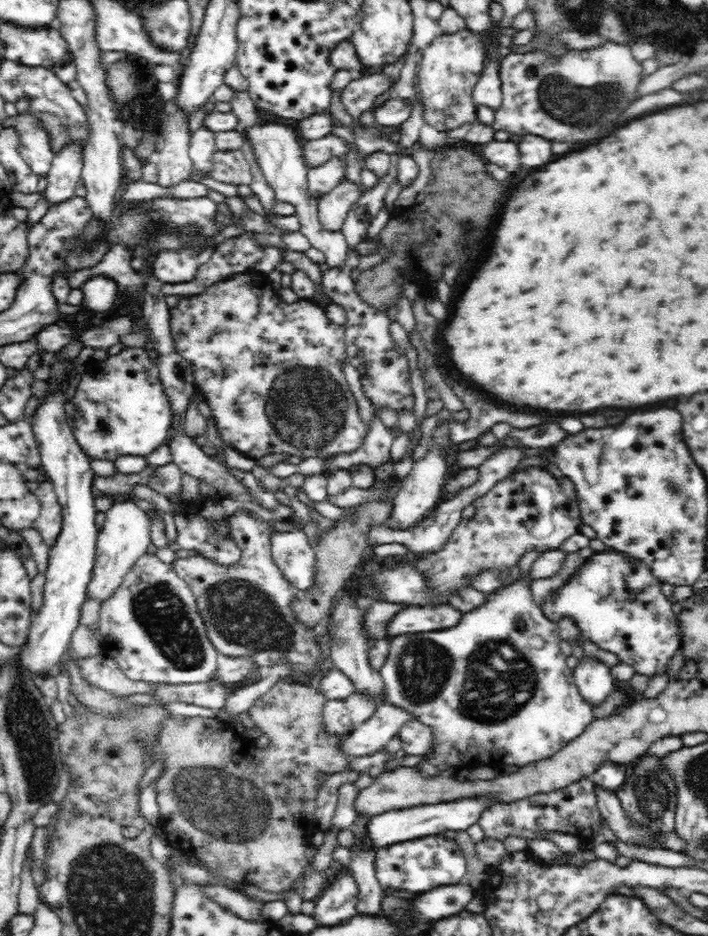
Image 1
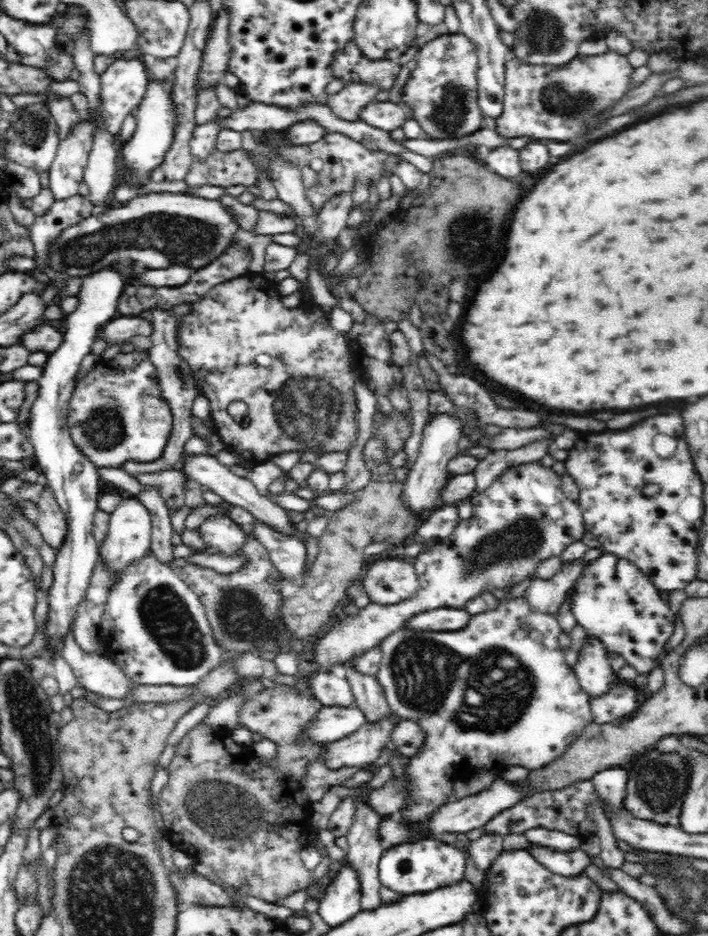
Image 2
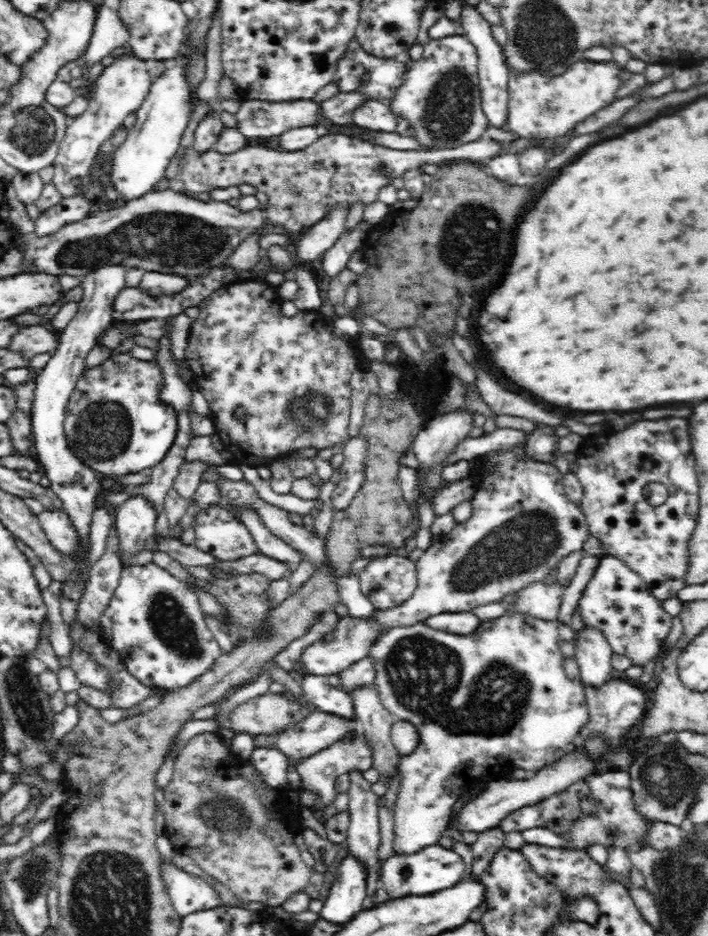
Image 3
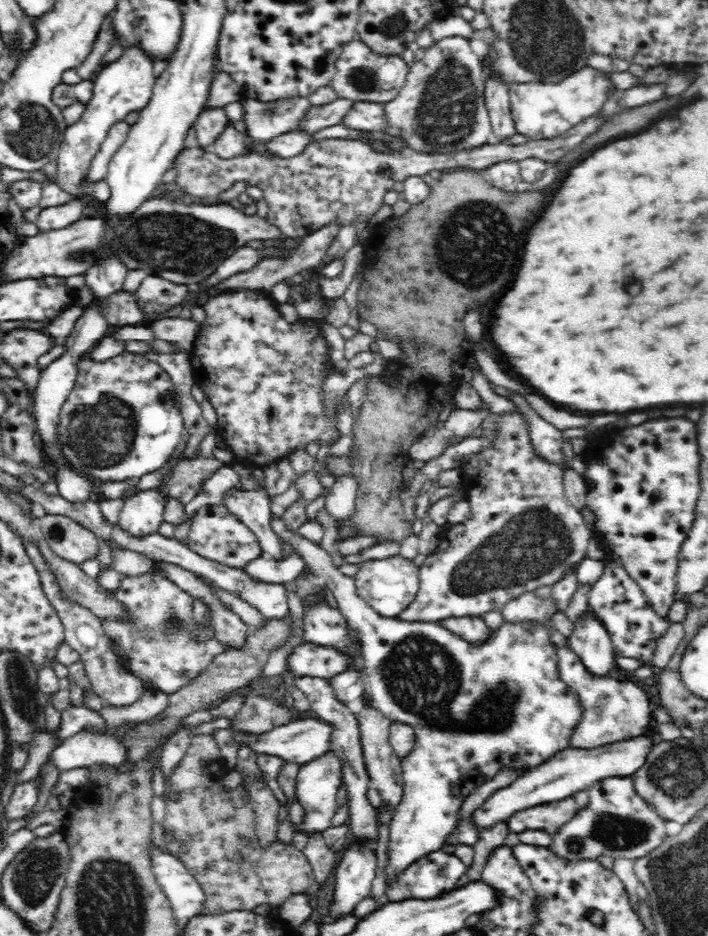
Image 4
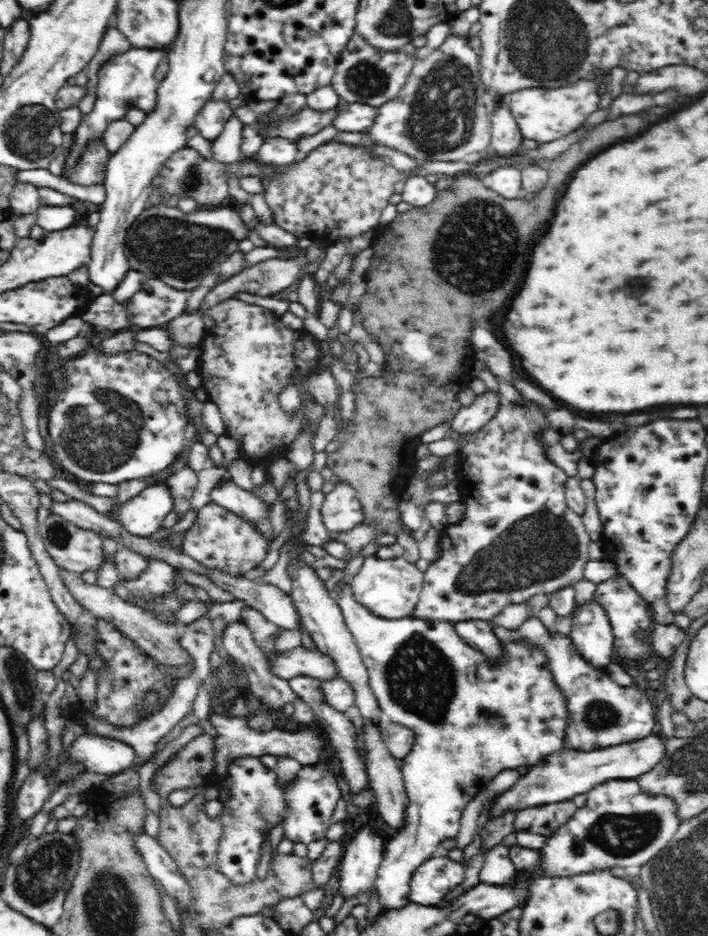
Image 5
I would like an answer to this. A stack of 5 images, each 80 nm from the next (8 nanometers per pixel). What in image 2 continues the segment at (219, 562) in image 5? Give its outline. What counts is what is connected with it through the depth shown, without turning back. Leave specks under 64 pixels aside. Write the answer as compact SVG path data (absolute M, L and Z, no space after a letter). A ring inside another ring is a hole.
M224 510L204 518L200 526L200 539L208 554L240 554L248 537L246 527L232 521Z

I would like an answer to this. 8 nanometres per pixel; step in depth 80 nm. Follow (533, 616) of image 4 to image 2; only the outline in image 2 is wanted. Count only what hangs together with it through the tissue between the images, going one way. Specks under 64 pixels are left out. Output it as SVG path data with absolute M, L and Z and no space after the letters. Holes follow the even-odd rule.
M582 559L566 565L556 576L548 580L534 577L530 579L526 589L526 599L534 611L556 616L564 602L564 597L570 591L572 584L583 574Z

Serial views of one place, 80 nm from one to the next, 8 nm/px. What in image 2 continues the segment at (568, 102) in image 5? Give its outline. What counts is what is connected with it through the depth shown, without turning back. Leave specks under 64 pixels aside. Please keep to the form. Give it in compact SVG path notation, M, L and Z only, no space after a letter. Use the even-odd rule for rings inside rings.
M610 50L602 56L580 56L574 57L567 61L561 67L530 65L518 63L516 58L508 61L505 72L505 97L503 100L503 111L495 120L497 124L497 132L505 138L518 138L523 136L532 136L532 138L546 138L546 140L567 141L568 138L580 136L584 132L584 124L588 122L590 116L600 114L602 110L610 108L619 99L622 99L622 94L628 93L630 88L630 74L634 72L634 68L628 64L628 60L624 58L620 52ZM554 94L564 94L570 102L572 110L566 112L562 108L558 108L556 102L552 102Z

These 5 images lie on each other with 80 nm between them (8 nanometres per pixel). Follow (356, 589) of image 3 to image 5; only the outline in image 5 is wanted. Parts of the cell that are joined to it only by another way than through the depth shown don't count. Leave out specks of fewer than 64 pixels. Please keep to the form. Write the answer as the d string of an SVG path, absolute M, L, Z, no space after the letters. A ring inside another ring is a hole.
M350 584L344 586L336 601L360 649L368 684L379 708L388 720L408 728L415 735L413 747L402 759L401 766L410 800L405 818L407 823L386 841L385 854L373 882L380 912L386 913L387 910L402 909L414 903L408 895L408 888L415 869L432 857L443 840L456 839L462 812L483 787L488 786L503 770L531 768L542 762L545 756L563 749L569 708L565 694L551 678L549 658L544 650L528 644L525 638L502 641L500 660L493 665L482 652L474 650L461 639L450 621L412 616L396 620L378 617L358 603Z

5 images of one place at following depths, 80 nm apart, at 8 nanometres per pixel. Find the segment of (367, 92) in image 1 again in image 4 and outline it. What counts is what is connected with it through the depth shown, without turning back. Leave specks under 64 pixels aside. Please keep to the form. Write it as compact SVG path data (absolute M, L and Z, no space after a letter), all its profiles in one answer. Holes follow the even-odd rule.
M338 97L334 102L324 106L310 106L302 116L300 124L292 131L304 131L312 135L322 128L340 124L342 118L352 108L352 104L352 100Z

